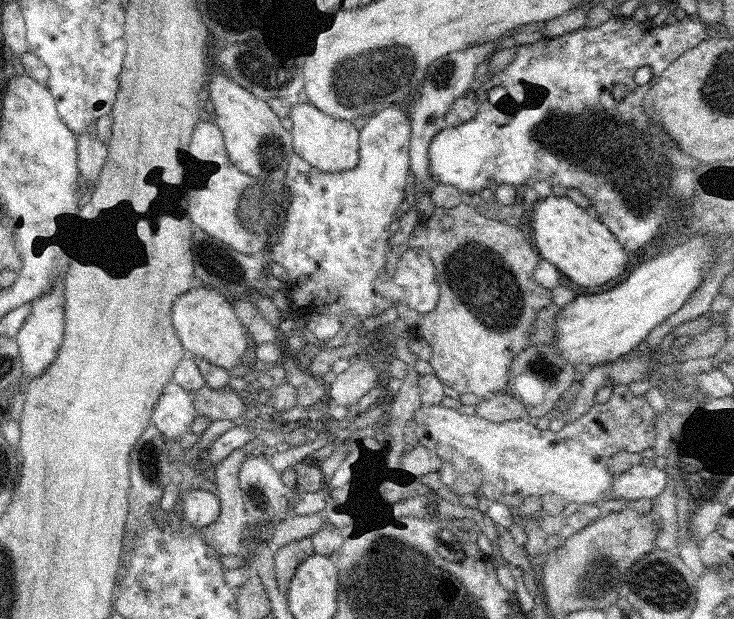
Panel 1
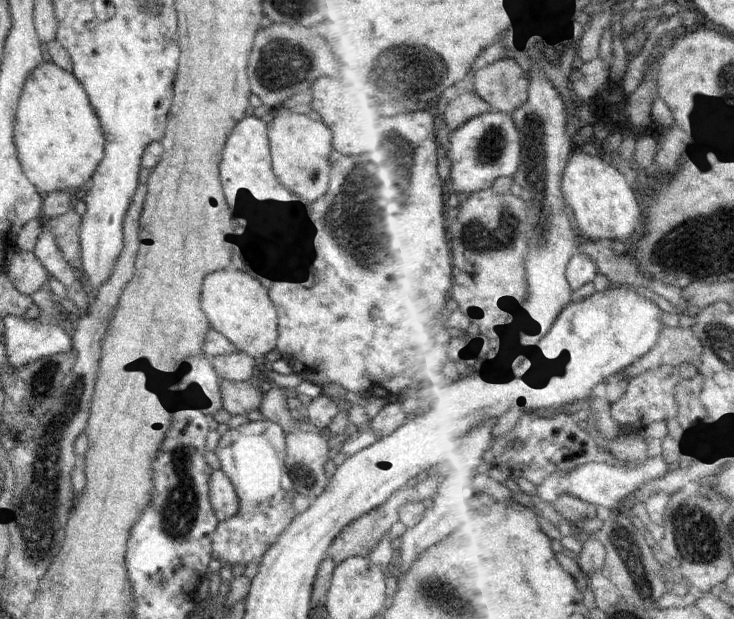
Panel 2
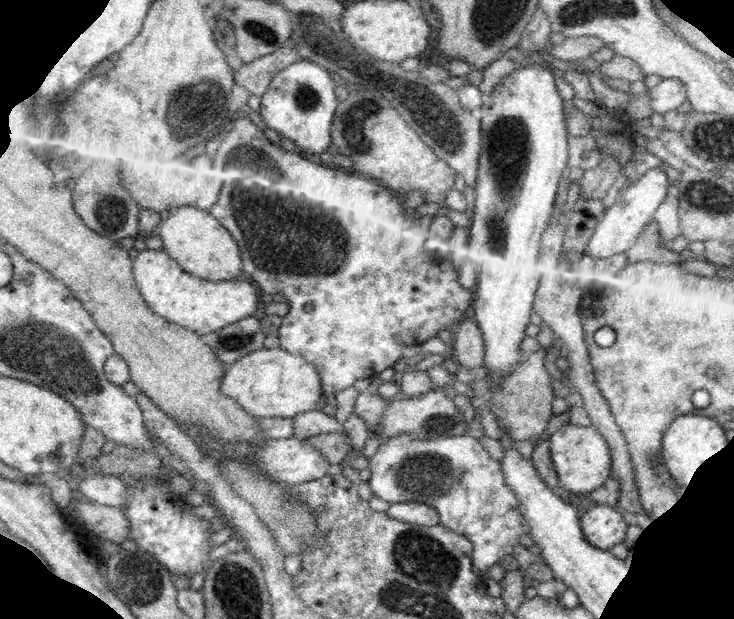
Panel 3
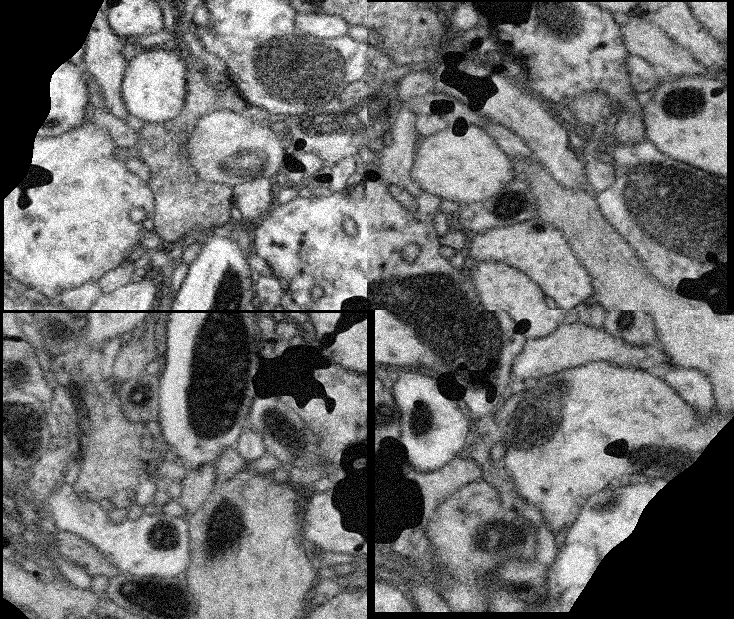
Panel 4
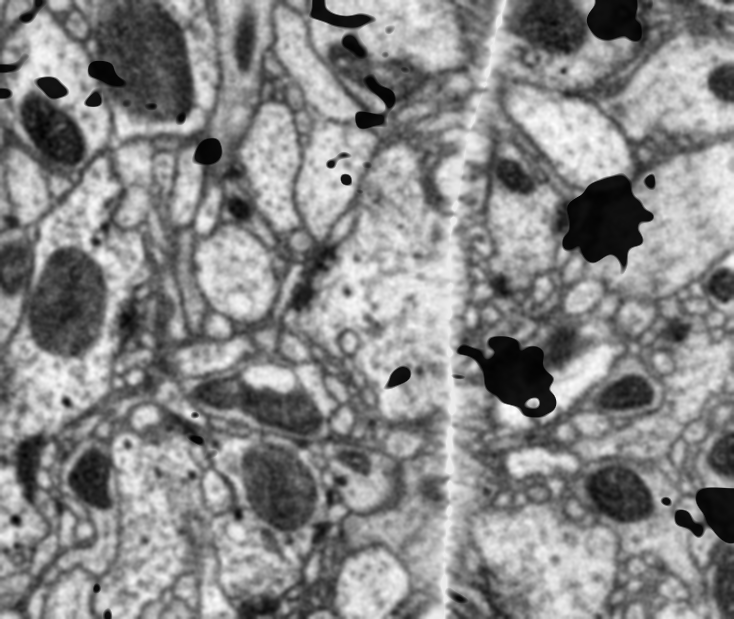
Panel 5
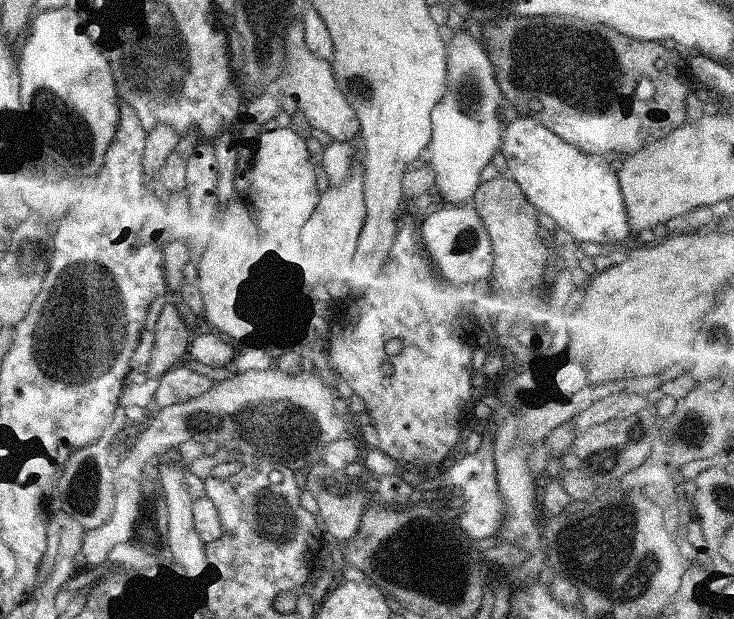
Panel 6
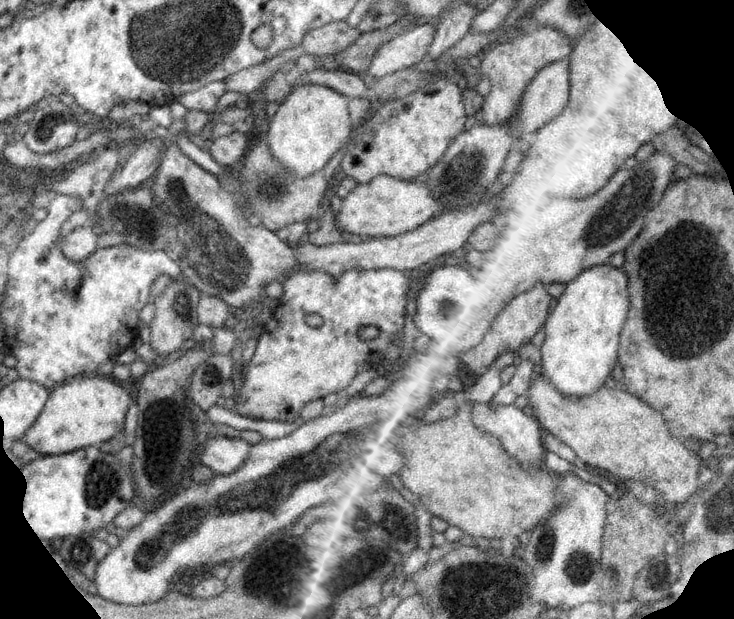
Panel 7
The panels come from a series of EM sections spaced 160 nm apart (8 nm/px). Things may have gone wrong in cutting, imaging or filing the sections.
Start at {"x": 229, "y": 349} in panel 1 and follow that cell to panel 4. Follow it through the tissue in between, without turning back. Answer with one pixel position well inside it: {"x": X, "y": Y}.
{"x": 462, "y": 163}

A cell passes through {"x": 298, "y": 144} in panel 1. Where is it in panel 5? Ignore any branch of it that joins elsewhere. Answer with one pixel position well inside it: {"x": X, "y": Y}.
{"x": 321, "y": 87}

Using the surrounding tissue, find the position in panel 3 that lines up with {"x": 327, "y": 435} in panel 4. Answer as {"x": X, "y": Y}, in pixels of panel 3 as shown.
{"x": 398, "y": 115}

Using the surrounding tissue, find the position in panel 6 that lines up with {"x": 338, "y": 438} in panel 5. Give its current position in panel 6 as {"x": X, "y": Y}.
{"x": 338, "y": 473}

